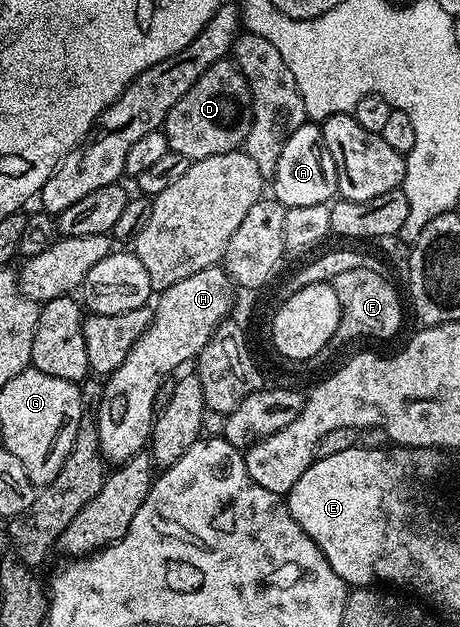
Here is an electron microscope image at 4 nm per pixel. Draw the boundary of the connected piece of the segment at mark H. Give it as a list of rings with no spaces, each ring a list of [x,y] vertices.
[[[216,266],[197,270],[197,274],[189,274],[189,278],[181,278],[181,282],[173,282],[173,286],[158,293],[159,300],[154,301],[153,322],[145,334],[137,338],[115,372],[106,377],[107,385],[99,400],[99,451],[108,461],[122,462],[144,451],[151,439],[151,426],[157,415],[155,399],[159,396],[163,376],[169,375],[178,364],[186,360],[194,361],[198,357],[217,326],[226,320],[231,308],[237,304],[235,292],[236,285],[228,276],[226,268]]]

